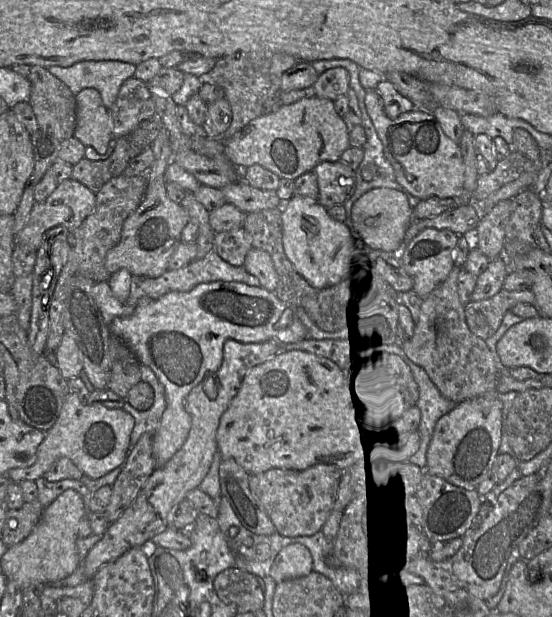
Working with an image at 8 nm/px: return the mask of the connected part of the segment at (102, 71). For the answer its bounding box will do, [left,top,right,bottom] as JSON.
[47,61,136,110]

